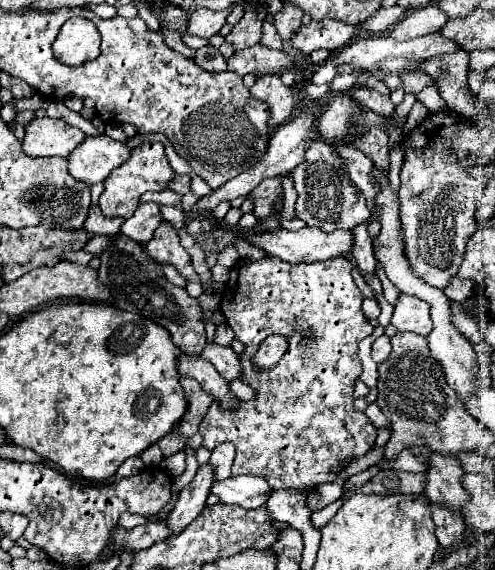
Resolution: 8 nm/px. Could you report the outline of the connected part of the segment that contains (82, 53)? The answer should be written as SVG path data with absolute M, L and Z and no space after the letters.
M71 17L65 21L53 43L53 55L63 65L81 65L99 55L99 43L99 31L91 21Z

